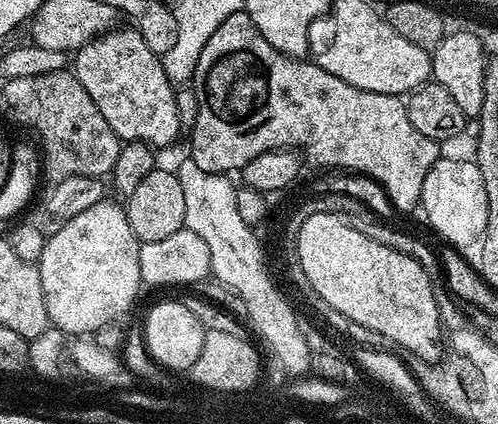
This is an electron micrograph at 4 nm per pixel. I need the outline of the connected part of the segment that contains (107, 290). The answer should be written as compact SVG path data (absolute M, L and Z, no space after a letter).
M102 201L95 205L89 206L85 209L85 213L77 213L77 217L73 217L69 221L65 221L60 227L54 228L47 235L47 244L41 253L39 262L37 264L39 272L41 273L41 289L45 293L45 309L47 310L47 318L50 326L56 327L59 331L63 332L67 337L90 336L92 332L101 329L106 323L118 320L119 314L122 311L127 311L131 307L131 302L139 295L139 287L141 288L141 269L139 268L139 248L141 244L135 238L133 229L129 229L129 221L127 220L126 210L122 206L119 207L115 203L108 203Z

